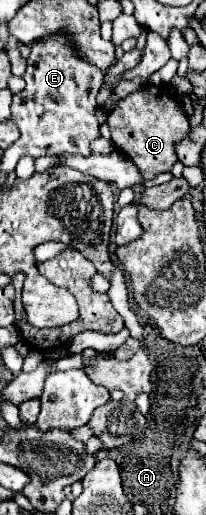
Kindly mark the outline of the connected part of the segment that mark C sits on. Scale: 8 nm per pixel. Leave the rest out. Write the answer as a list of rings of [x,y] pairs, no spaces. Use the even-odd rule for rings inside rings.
[[[153,84],[123,98],[121,104],[109,114],[107,124],[111,128],[115,148],[129,156],[141,168],[141,174],[145,174],[147,180],[173,168],[177,162],[175,144],[181,142],[189,132],[189,120],[179,110],[175,96],[171,96],[163,86]]]

